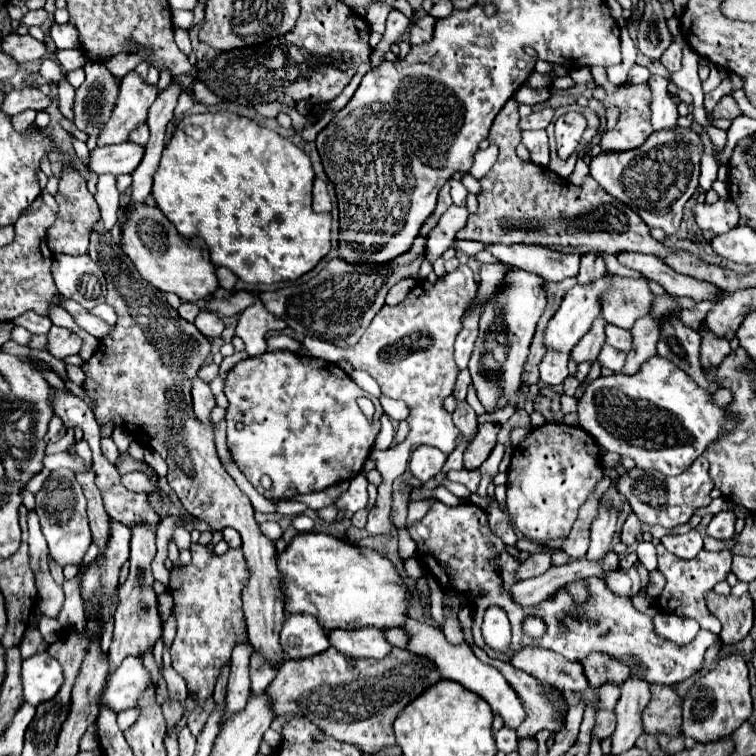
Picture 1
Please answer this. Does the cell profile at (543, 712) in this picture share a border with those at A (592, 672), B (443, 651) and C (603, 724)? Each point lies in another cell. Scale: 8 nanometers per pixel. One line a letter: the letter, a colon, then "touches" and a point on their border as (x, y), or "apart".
A: apart
B: touches (514, 693)
C: apart

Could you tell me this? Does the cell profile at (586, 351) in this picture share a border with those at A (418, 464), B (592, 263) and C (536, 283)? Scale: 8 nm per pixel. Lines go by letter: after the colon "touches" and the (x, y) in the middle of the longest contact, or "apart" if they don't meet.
A: apart
B: apart
C: apart

